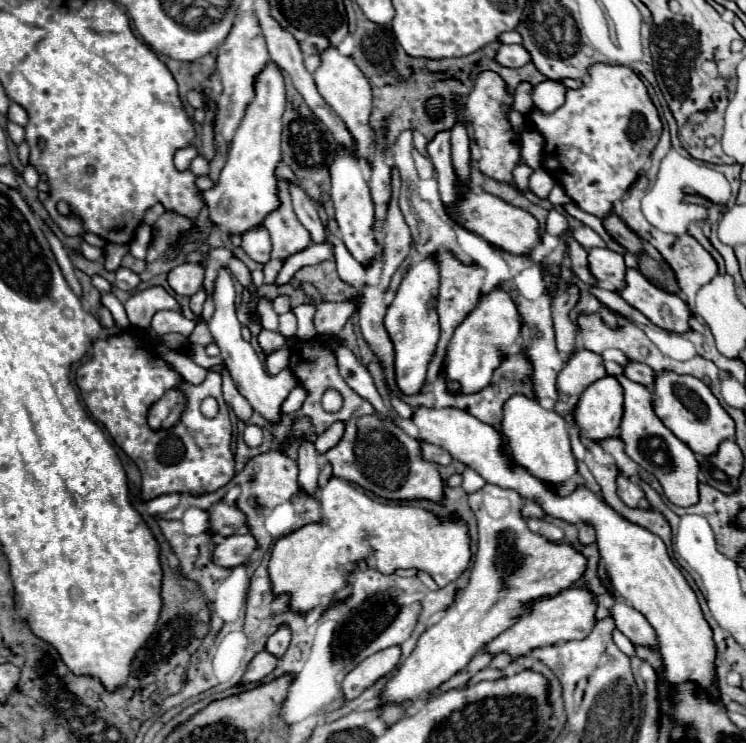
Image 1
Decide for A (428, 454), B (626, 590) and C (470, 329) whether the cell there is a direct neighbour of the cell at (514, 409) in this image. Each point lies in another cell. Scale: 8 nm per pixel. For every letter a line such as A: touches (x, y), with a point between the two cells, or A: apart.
A: apart
B: touches (531, 472)
C: apart

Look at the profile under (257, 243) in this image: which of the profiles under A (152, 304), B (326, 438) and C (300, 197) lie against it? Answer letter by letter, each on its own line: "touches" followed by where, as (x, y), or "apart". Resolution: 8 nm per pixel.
A: apart
B: apart
C: apart

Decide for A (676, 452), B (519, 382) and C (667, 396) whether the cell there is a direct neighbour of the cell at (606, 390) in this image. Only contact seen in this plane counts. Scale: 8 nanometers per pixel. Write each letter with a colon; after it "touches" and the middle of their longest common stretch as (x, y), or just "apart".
A: touches (622, 404)
B: apart
C: apart

